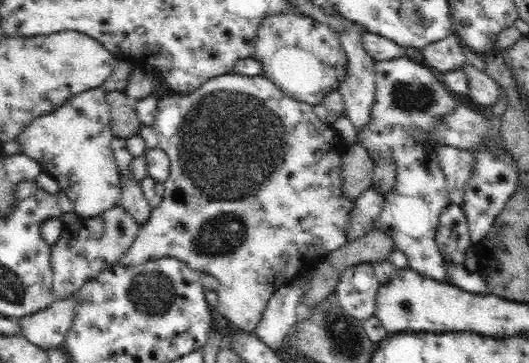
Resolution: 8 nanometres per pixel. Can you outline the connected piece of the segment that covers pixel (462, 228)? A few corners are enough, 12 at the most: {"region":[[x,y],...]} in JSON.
{"region":[[462,205],[443,209],[435,240],[446,262],[475,245]]}

